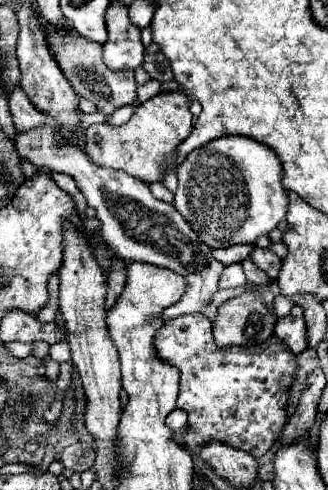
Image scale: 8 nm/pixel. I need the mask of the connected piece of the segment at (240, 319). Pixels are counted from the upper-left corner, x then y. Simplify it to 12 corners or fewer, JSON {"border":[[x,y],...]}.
{"border":[[256,289],[224,301],[214,319],[218,347],[258,345],[276,315]]}

